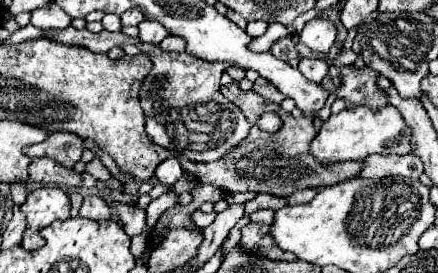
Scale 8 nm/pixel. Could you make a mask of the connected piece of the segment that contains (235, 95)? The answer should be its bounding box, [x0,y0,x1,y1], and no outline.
[183,85,363,197]

